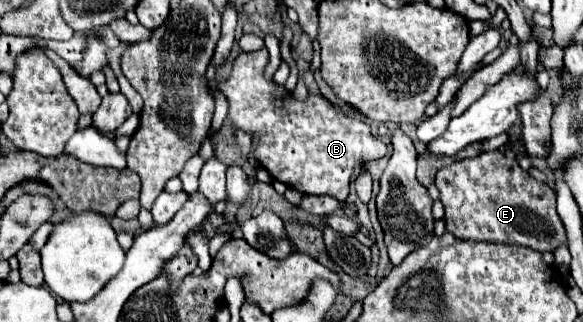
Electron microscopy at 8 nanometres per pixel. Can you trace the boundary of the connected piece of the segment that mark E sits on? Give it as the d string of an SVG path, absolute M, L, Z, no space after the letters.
M485 152L477 158L467 158L461 162L455 162L449 168L441 168L435 178L435 186L441 192L441 202L445 208L445 226L447 232L451 232L459 240L471 240L471 242L505 242L505 244L517 244L517 246L531 246L539 252L555 252L559 246L567 244L563 222L555 210L555 194L553 188L545 182L539 182L529 176L529 172L523 172L517 164L517 160L505 158L501 152Z

